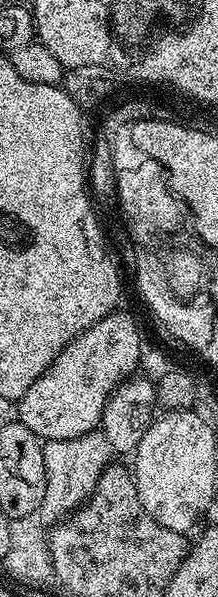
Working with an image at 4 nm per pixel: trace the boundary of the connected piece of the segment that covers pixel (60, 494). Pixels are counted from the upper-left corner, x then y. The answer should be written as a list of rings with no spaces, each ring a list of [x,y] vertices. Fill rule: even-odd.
[[[94,430],[77,438],[47,440],[45,450],[45,497],[41,503],[44,515],[56,522],[74,512],[93,493],[105,467],[111,463],[111,449],[107,438]]]

